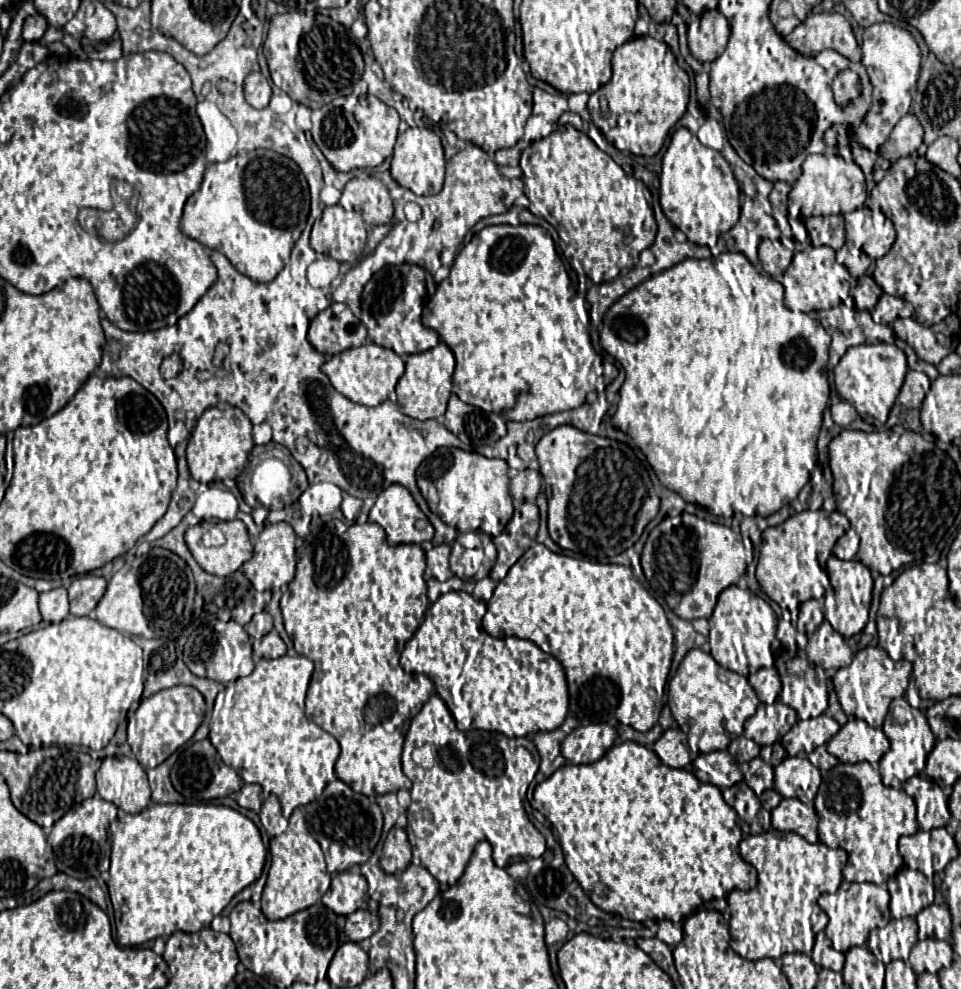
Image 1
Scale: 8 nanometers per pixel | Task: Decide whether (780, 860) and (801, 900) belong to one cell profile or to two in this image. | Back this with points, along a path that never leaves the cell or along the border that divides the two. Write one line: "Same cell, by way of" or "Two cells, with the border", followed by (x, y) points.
Same cell, by way of (792, 869)

